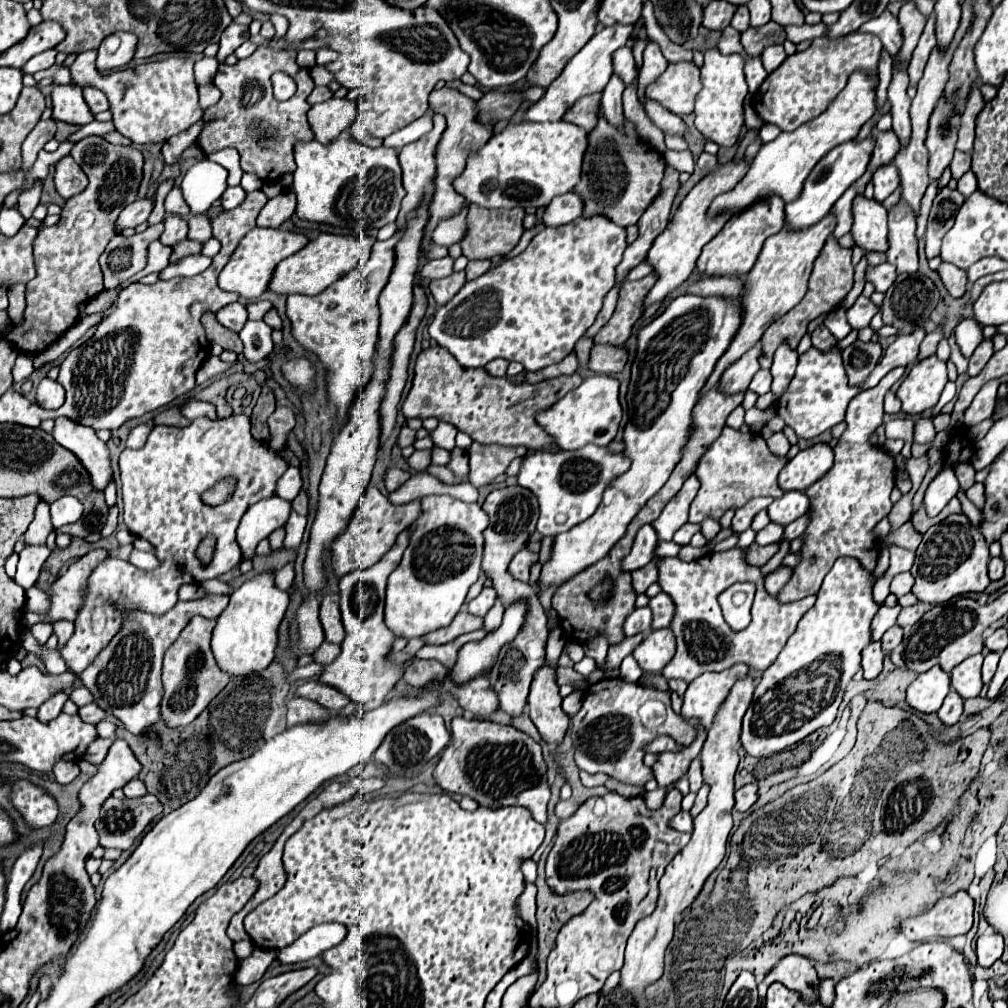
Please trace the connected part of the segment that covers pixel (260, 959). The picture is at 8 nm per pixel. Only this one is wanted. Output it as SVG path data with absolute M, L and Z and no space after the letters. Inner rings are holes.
M254 946L252 954L239 961L238 968L234 974L237 985L250 985L254 981L258 981L264 971L276 959L275 949L262 949Z

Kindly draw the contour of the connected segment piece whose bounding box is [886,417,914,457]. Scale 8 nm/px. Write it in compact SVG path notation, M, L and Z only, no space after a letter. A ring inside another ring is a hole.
M892 419L886 423L886 437L888 439L902 439L904 441L904 449L902 455L910 457L910 447L912 447L912 427L914 421L912 419Z

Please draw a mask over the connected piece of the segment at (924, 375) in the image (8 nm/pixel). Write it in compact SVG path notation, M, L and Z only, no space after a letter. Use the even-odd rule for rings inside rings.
M936 355L918 361L896 391L896 397L902 401L902 411L920 415L926 409L934 407L942 395L946 381L946 363Z

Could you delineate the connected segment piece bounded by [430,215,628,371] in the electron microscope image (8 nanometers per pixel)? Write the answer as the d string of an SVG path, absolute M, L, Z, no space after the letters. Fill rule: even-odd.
M604 215L578 217L560 227L546 227L516 257L504 259L474 281L468 281L430 323L430 337L448 349L462 367L484 367L492 359L508 359L524 365L526 371L538 371L560 363L576 341L594 323L604 295L616 283L616 267L626 249L626 229L618 227Z

